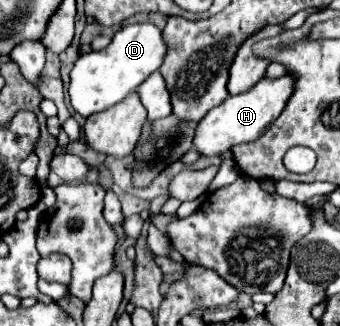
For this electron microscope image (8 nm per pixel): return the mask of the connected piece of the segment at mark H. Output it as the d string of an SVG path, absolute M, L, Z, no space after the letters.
M284 75L280 79L262 79L246 93L228 97L224 103L210 109L200 119L200 123L196 127L196 135L194 135L196 151L204 157L212 157L212 155L222 155L222 153L230 151L238 143L258 139L266 131L266 127L270 123L274 123L276 117L280 115L280 111L284 109L288 93L292 93L292 77Z

